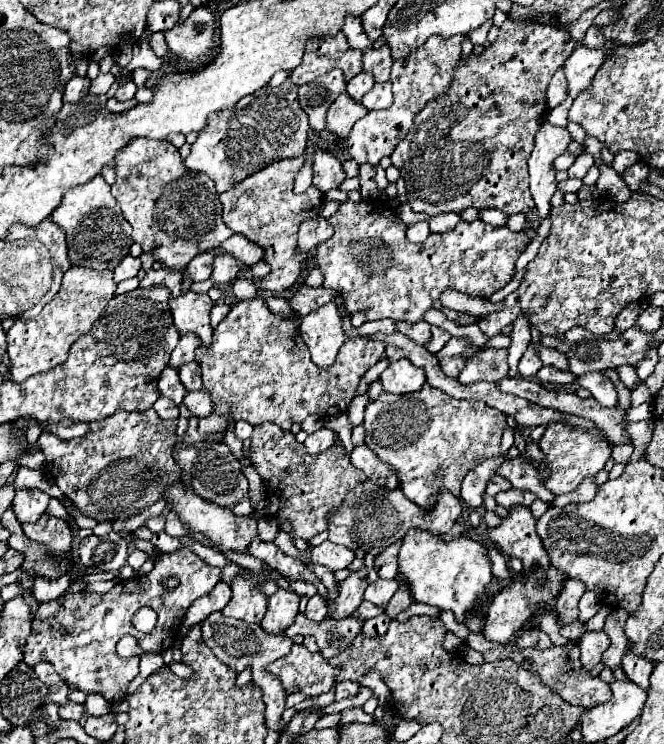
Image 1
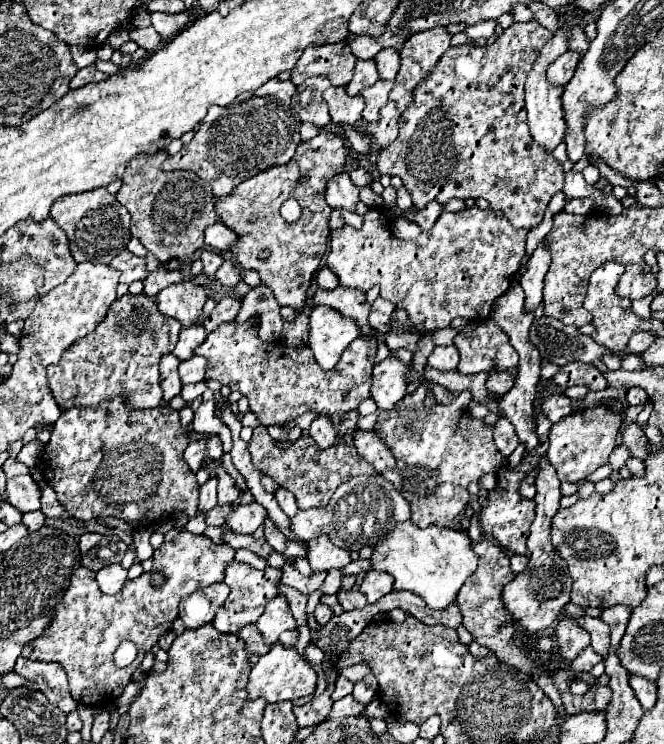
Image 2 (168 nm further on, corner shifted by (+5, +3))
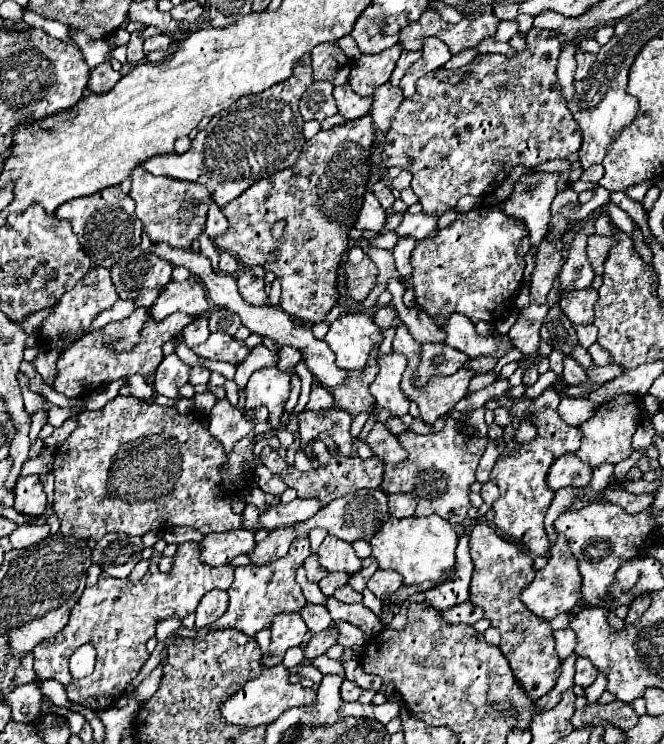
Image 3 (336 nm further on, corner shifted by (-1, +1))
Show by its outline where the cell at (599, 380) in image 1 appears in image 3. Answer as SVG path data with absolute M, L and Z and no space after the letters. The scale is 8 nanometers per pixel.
M565 356L563 364L565 364L565 370L563 370L563 380L565 380L565 384L569 384L569 386L579 386L579 384L583 384L583 382L587 380L583 366L581 366L575 358Z

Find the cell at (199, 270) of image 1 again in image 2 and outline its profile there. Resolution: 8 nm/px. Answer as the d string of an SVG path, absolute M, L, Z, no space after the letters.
M203 248L201 254L199 254L199 260L203 262L203 274L207 276L213 276L219 268L219 264L223 262L223 256L215 250L209 250L209 248Z

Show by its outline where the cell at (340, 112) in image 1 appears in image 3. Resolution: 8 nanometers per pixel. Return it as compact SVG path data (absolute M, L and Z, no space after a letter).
M349 84L335 86L333 96L335 96L335 100L337 100L339 114L341 114L345 120L361 118L363 114L367 114L367 112L371 110L373 98L371 98L371 96L359 96L359 94L355 94Z

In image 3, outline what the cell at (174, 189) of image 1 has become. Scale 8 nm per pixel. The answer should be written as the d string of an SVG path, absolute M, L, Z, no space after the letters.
M137 166L131 174L131 198L135 200L137 208L135 214L143 222L143 230L149 234L153 242L167 242L175 248L187 248L195 238L201 236L205 230L207 206L211 206L211 196L203 186L191 182L179 182L173 178L155 178L147 174L141 166Z

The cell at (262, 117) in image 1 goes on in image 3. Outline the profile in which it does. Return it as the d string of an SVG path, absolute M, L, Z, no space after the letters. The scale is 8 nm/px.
M301 60L295 62L293 74L285 82L279 82L279 84L271 86L269 90L263 90L255 96L245 96L245 98L237 100L235 104L231 104L231 108L213 116L213 120L207 124L207 128L201 130L197 134L197 138L193 140L189 152L185 152L181 156L179 154L153 156L153 158L145 160L141 166L153 176L167 176L167 178L173 178L173 180L203 184L209 190L211 198L215 198L217 206L223 206L223 204L231 202L233 198L241 196L257 180L269 176L269 174L275 174L279 170L285 170L285 168L295 164L295 160L301 152L301 146L305 144L303 118L299 114L297 104L299 104L303 92L313 84L313 74L311 72L313 72L311 66L305 66Z

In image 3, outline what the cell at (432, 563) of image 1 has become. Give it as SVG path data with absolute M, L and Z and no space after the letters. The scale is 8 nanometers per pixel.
M439 516L427 518L389 518L377 534L369 538L371 556L379 562L383 570L395 570L403 576L403 584L421 584L421 582L441 582L445 572L455 566L455 548L457 548L457 534L449 522L443 522Z

